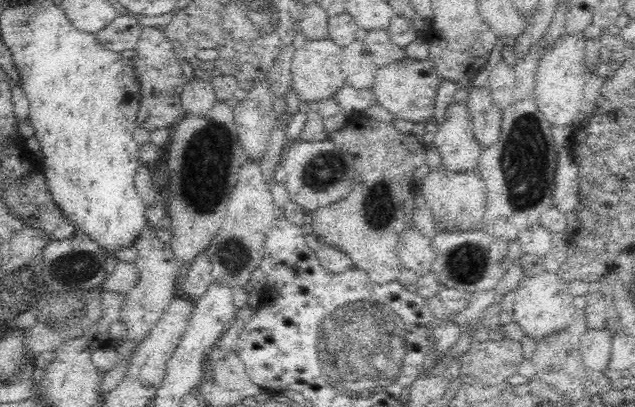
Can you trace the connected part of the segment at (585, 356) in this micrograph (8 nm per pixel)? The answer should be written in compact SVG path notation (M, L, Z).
M603 328L587 329L579 350L582 360L588 369L605 371L609 363L612 338Z

